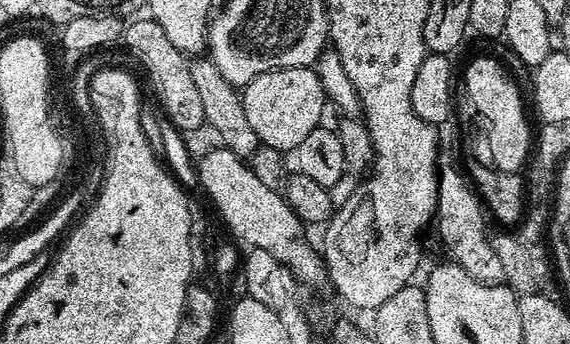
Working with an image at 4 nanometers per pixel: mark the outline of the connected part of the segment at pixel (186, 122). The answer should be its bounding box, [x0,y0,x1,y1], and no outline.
[123,16,206,134]

